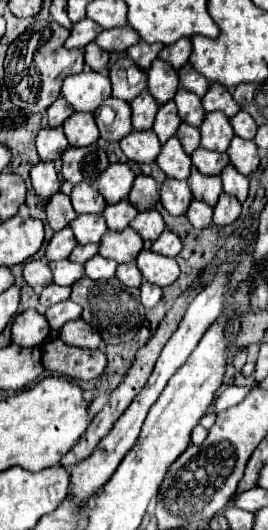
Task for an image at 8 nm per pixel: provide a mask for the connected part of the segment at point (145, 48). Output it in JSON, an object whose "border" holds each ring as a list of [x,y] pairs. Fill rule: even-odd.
{"border":[[[139,41],[137,45],[133,45],[133,47],[129,47],[127,49],[127,55],[141,67],[141,69],[149,69],[149,65],[151,65],[151,61],[159,55],[159,51],[163,49],[163,45],[147,45],[145,41]]]}

